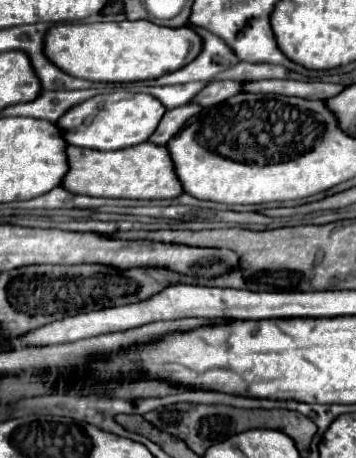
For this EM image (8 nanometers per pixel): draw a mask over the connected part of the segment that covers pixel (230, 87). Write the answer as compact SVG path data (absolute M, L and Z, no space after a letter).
M210 81L200 93L194 95L192 103L200 105L200 107L212 107L218 105L222 101L226 101L228 97L240 93L240 83L236 81Z

